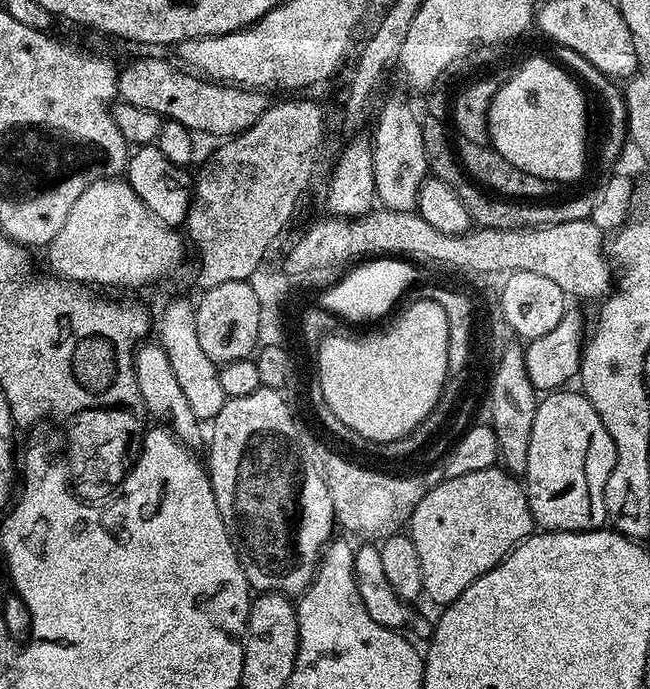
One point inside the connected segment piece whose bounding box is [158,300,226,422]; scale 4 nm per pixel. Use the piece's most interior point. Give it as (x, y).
(200, 379)

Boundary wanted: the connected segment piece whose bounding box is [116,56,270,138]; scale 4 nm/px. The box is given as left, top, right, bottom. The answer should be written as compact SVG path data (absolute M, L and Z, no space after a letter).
M144 56L121 67L116 82L119 99L130 106L150 110L161 118L175 118L193 134L209 132L219 138L231 138L237 132L244 132L270 107L270 100L264 97L267 95L263 91L217 84L215 80L189 74L172 64L156 56Z

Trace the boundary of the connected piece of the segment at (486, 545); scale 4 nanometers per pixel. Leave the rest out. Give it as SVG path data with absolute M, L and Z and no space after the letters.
M500 466L474 470L453 480L443 480L422 498L410 519L411 526L412 541L414 546L418 546L418 562L422 562L424 596L440 604L439 606L453 604L462 594L462 590L466 590L466 586L482 578L482 574L486 574L494 565L500 563L513 548L518 547L534 532L534 521L525 485Z

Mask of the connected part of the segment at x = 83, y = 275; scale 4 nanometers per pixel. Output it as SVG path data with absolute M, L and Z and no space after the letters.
M103 179L80 194L64 226L46 246L46 258L51 273L61 279L85 286L140 288L166 277L183 262L186 240L176 232L153 215L125 179Z

